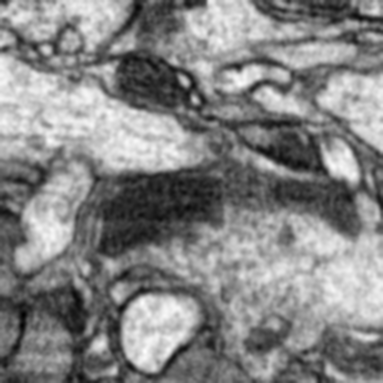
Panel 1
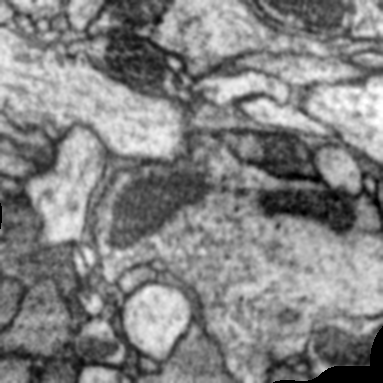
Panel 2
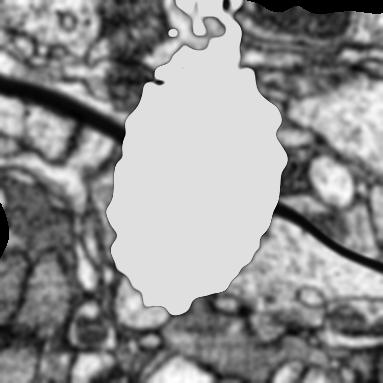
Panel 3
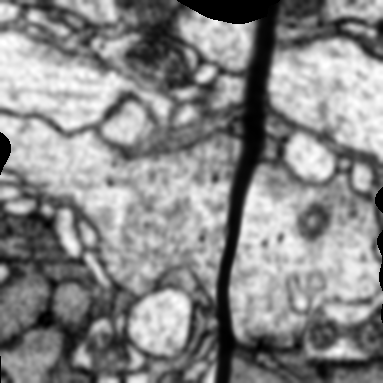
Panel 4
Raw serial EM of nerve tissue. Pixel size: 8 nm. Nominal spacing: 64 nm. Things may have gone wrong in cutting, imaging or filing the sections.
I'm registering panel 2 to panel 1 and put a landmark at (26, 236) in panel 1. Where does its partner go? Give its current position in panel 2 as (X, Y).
(35, 223)

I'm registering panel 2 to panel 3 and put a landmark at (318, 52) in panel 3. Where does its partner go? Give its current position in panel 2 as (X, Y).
(319, 39)

